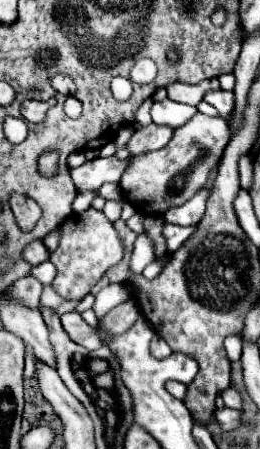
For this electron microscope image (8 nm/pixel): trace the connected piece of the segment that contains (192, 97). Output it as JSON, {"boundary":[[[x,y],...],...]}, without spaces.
{"boundary":[[[211,78],[211,80],[203,80],[201,84],[197,86],[191,86],[191,84],[183,84],[183,82],[173,82],[167,86],[167,98],[171,98],[173,102],[185,102],[189,106],[197,106],[203,98],[203,94],[207,90],[215,90],[219,88],[219,82],[217,78]]]}

